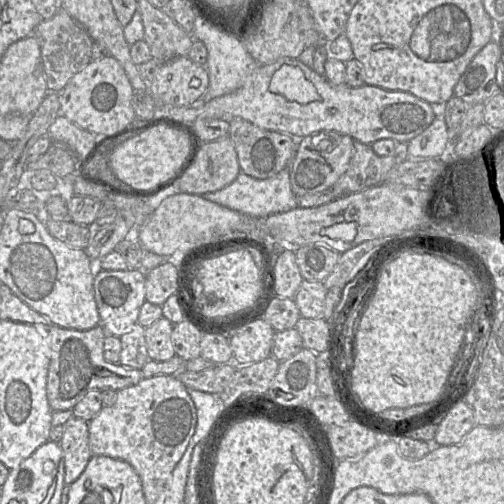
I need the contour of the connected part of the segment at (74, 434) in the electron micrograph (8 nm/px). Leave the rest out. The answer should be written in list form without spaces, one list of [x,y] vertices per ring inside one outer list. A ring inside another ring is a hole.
[[[72,417],[64,425],[65,432],[59,442],[64,456],[64,482],[72,484],[83,473],[92,457],[89,447],[88,422]]]

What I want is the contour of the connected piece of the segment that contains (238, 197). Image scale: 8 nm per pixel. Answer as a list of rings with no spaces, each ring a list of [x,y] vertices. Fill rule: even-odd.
[[[290,166],[284,168],[277,175],[263,180],[240,172],[237,178],[229,185],[202,196],[209,201],[250,217],[267,217],[272,214],[290,211],[298,207],[297,197],[290,185]]]

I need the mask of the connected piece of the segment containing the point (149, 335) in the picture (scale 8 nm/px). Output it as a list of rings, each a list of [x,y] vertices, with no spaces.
[[[161,317],[145,328],[145,341],[150,360],[168,361],[175,356],[172,344],[173,324]]]

